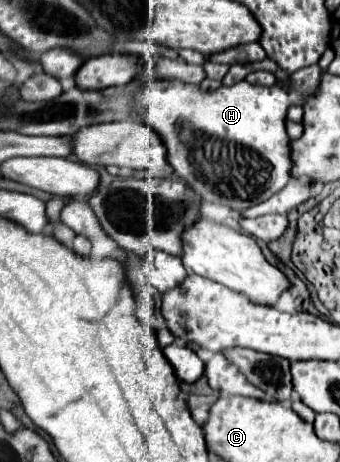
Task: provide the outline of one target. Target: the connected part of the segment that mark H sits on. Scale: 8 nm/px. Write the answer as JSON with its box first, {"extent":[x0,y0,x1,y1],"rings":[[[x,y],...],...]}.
{"extent":[139,65,321,211],"rings":[[[311,65],[289,75],[289,89],[283,85],[263,87],[251,85],[249,81],[239,81],[231,87],[221,85],[217,91],[203,93],[199,85],[179,85],[179,81],[151,81],[147,89],[139,95],[141,121],[149,127],[155,127],[155,133],[163,137],[167,145],[169,165],[181,179],[187,179],[193,185],[193,191],[201,195],[203,201],[221,203],[233,211],[245,211],[257,203],[267,201],[271,195],[281,191],[291,179],[291,171],[295,167],[291,157],[291,139],[285,129],[287,111],[293,105],[305,105],[309,97],[313,97],[321,87],[321,69],[319,65]]]}

